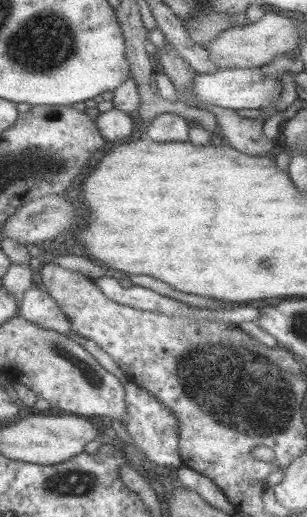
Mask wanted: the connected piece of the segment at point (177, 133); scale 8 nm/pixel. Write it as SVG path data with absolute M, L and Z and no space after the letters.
M173 113L157 115L149 126L149 139L162 142L189 142L191 121Z

